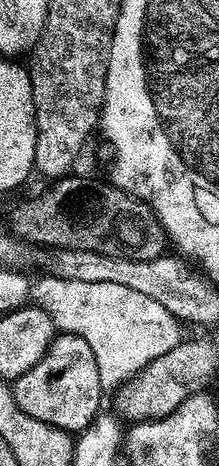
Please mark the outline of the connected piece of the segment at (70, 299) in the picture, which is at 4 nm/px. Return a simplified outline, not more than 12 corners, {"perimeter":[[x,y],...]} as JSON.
{"perimeter":[[41,275],[35,307],[85,340],[115,390],[182,339],[162,302],[118,282]]}

